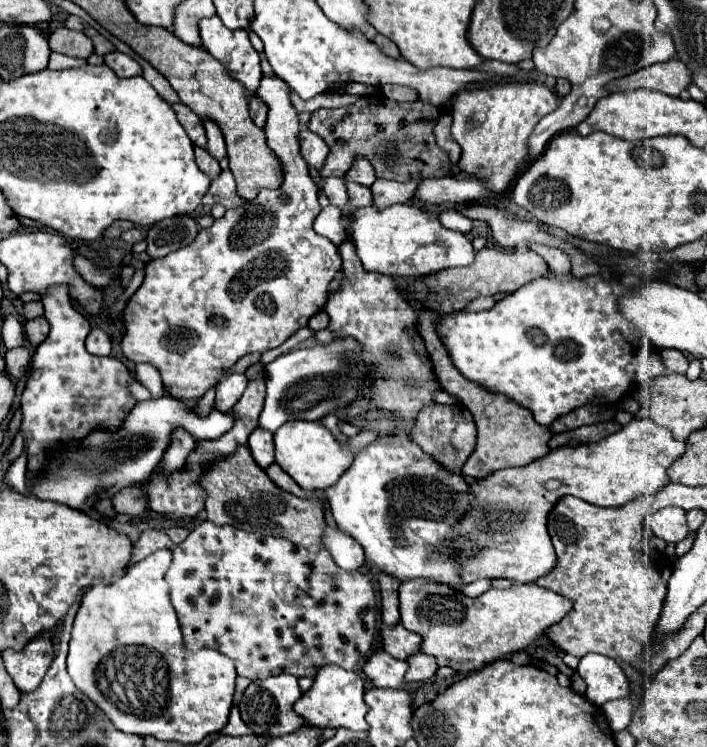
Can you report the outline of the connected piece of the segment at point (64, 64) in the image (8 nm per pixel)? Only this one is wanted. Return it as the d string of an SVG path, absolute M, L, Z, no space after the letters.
M52 52L52 54L50 54L48 68L50 68L50 70L64 70L64 68L74 68L74 66L84 66L84 64L86 64L86 60L68 58L68 56L64 56L64 54Z

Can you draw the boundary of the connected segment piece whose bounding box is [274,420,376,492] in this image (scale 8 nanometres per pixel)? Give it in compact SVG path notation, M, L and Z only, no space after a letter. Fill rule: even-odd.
M286 422L282 424L282 428L278 428L274 432L274 444L276 444L276 464L290 474L296 484L304 490L304 492L314 492L314 490L324 490L328 486L332 486L342 472L350 466L352 462L352 454L360 448L364 448L366 444L370 444L372 440L376 440L376 432L372 430L362 430L358 436L350 438L350 448L340 448L340 444L336 442L336 438L320 424L320 422Z

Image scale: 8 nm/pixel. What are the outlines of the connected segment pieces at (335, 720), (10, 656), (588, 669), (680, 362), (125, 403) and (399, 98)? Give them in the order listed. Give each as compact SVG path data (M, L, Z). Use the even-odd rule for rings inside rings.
M328 664L318 668L312 688L294 704L294 710L310 724L318 728L350 728L350 730L368 730L366 712L368 706L364 702L364 682L352 672L344 670L336 664Z
M38 636L28 642L22 652L6 650L2 652L2 658L16 688L20 692L34 692L40 686L48 666L52 664L54 648L48 638Z
M586 654L576 670L588 684L586 698L596 706L628 694L628 680L624 670L608 656Z
M660 350L660 356L662 356L662 362L664 366L670 370L670 372L680 372L684 374L688 370L688 358L684 358L684 354L680 350Z
M58 284L40 294L50 322L50 334L32 356L32 372L22 392L22 432L26 438L30 480L38 474L44 464L44 452L52 448L52 444L58 446L64 440L82 438L94 428L112 430L112 426L120 426L128 408L136 404L126 390L130 380L128 368L112 356L100 358L86 352L84 340L90 332L90 324L74 310L68 292L68 284Z
M382 86L382 94L390 100L396 100L396 102L416 102L418 100L418 92L414 88L408 88L408 86Z

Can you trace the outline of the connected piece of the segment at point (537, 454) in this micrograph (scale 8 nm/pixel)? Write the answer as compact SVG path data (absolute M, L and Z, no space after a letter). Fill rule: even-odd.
M426 312L420 316L420 336L426 342L426 350L430 354L432 366L434 366L434 374L438 378L438 384L444 392L448 392L450 396L458 398L474 416L474 422L478 426L478 444L474 448L474 452L470 454L468 462L464 464L462 472L464 476L472 476L472 478L486 478L492 472L500 470L500 468L518 468L518 466L526 466L530 462L534 462L536 458L542 458L544 454L550 452L548 440L554 436L548 428L540 426L530 410L510 402L506 396L502 394L494 394L494 392L484 392L486 388L466 380L450 362L450 356L446 352L444 346L440 346L440 338L436 334L436 320L438 316L432 312Z

